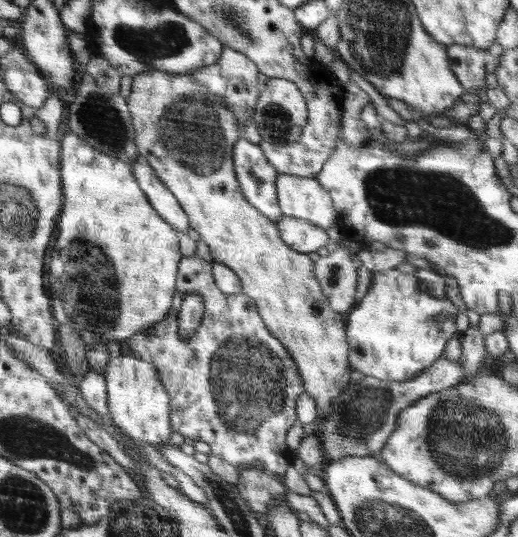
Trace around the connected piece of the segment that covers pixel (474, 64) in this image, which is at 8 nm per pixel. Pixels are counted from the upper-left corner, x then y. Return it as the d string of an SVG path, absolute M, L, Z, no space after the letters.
M453 44L446 46L451 70L465 92L477 93L487 87L485 56L488 51L475 46Z

